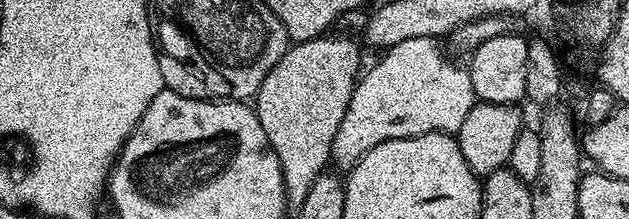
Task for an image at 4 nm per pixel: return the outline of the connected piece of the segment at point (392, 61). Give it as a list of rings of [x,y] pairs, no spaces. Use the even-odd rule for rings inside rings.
[[[409,38],[409,42],[397,42],[397,46],[386,49],[383,56],[371,69],[360,75],[353,94],[349,98],[349,106],[345,110],[345,118],[341,118],[341,126],[337,126],[337,138],[333,138],[331,159],[344,170],[350,169],[359,158],[382,140],[397,138],[413,138],[430,132],[458,133],[461,122],[465,122],[469,110],[477,102],[470,71],[458,72],[455,68],[443,64],[439,68],[439,48],[432,38]]]

